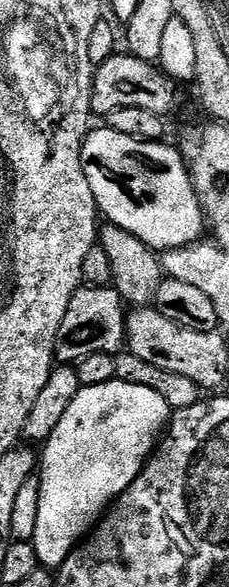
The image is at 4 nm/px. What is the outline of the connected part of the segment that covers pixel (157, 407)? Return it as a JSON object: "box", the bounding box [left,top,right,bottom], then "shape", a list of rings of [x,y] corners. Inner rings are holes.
{"box":[31,379,173,569],"shape":[[[113,379],[101,386],[80,387],[77,398],[73,398],[69,410],[65,410],[61,417],[57,430],[53,430],[51,437],[42,445],[43,452],[41,448],[41,467],[37,472],[41,506],[37,510],[37,530],[33,530],[31,543],[44,569],[59,569],[121,493],[141,474],[172,415],[173,410],[165,398],[161,398],[157,390],[149,390],[149,386]]]}

